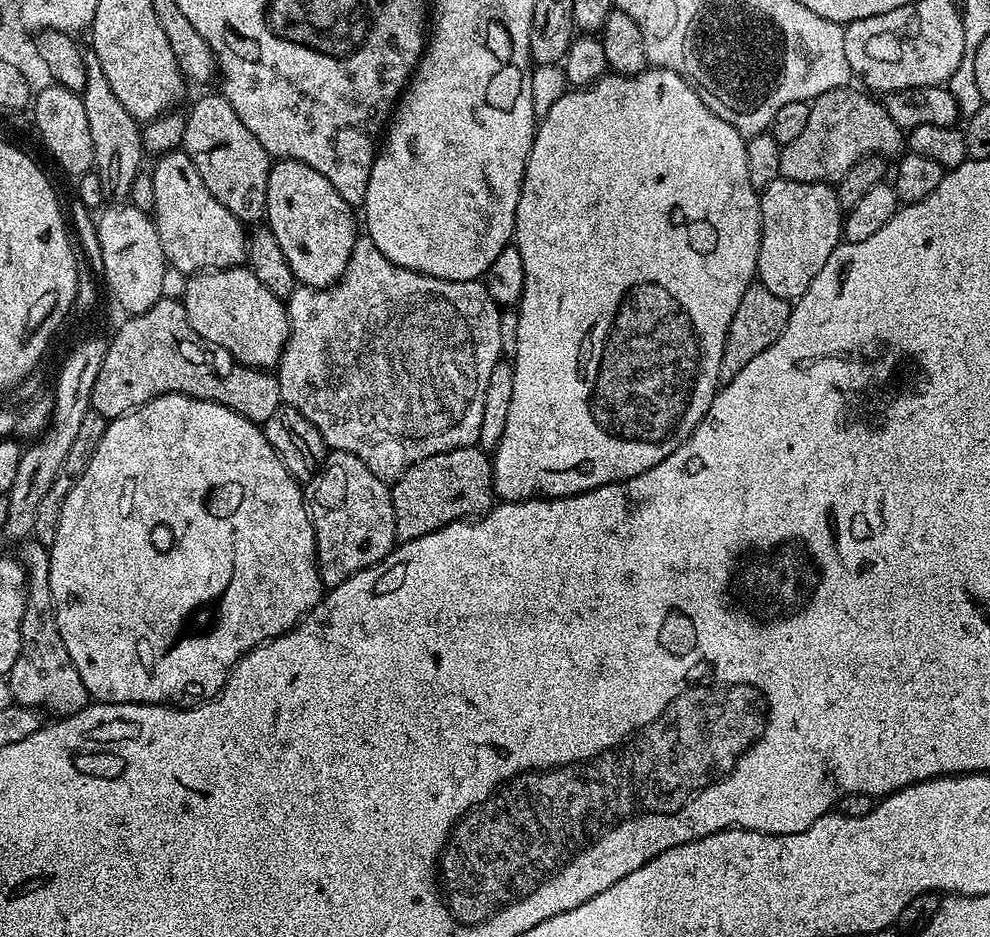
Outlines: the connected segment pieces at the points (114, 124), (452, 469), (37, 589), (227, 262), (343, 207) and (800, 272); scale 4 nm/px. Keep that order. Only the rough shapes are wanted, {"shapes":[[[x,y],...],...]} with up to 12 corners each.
{"shapes":[[[85,51],[94,171],[124,202],[146,160],[142,128]],[[479,446],[410,466],[391,490],[397,541],[494,507]],[[24,540],[28,576],[13,701],[56,718],[90,697],[58,634],[49,549]],[[183,150],[151,165],[162,254],[185,274],[238,268],[245,225]],[[276,160],[266,224],[297,285],[344,277],[358,216],[318,170]],[[830,184],[759,193],[758,282],[795,302],[842,243]]]}

